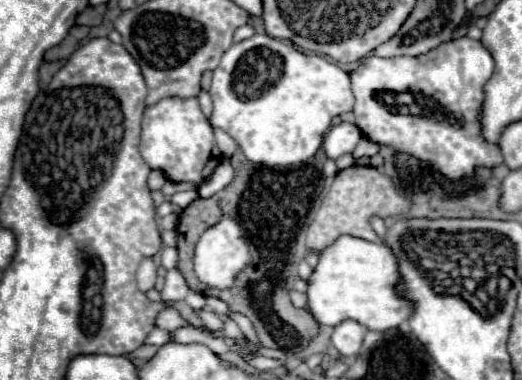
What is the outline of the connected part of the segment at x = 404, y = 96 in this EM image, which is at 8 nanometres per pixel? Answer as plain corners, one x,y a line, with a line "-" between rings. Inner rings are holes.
469,37
443,43
437,49
431,49
429,53
423,53
419,57
381,59
371,55
351,73
351,87
355,95
355,123
367,139
423,159
427,167
435,169
451,181
471,175
473,169
479,165
487,169
501,165
503,157
499,147
487,143
481,137
479,123
483,85
493,75
493,65
495,63
483,43

